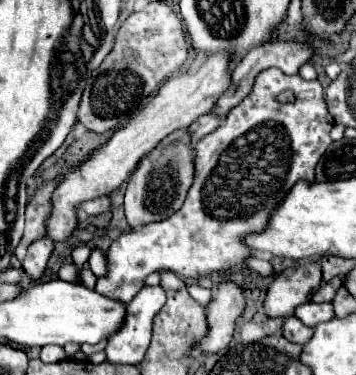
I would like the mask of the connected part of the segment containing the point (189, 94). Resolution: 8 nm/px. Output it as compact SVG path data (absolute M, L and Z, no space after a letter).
M215 52L193 72L181 72L171 76L151 98L151 102L143 106L135 114L135 118L127 122L125 128L119 128L103 148L95 150L91 158L87 158L79 168L63 174L65 180L61 180L61 184L53 192L53 216L47 220L47 236L57 242L69 238L77 226L75 218L77 204L99 196L107 196L115 188L119 188L147 152L151 152L163 138L167 138L175 130L187 128L199 116L209 114L215 108L219 96L225 94L229 86L231 86L231 64L225 52Z

